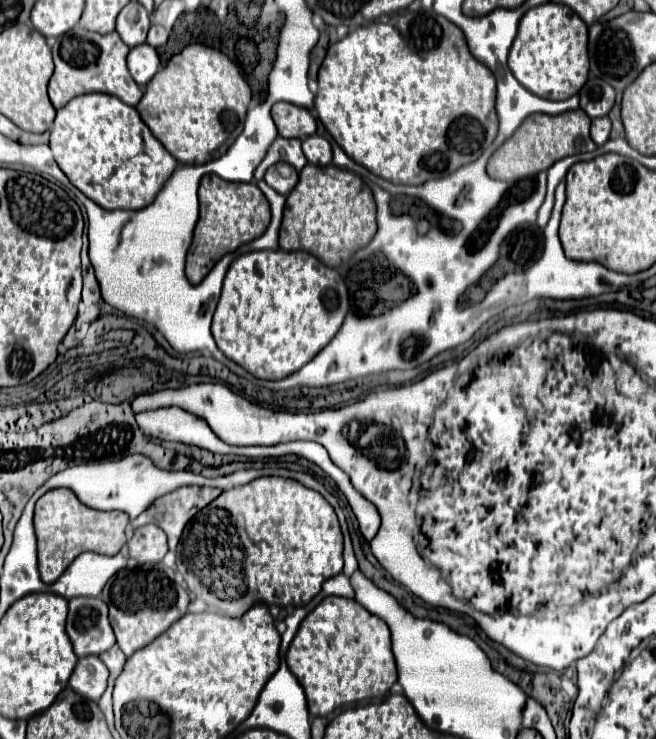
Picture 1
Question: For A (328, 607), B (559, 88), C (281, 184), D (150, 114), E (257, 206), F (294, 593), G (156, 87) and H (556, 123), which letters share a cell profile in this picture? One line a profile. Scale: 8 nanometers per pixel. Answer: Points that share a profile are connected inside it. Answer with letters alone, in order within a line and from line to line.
A
B
C
D G
E
F
H

